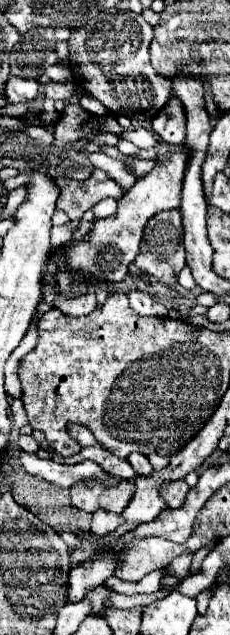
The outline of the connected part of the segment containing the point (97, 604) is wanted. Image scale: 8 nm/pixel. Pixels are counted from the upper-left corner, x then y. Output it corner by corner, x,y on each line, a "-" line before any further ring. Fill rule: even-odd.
96,587
96,589
92,589
92,593
88,593
88,599
92,601
92,611
96,615
106,609
104,607
104,599
106,599
108,593
110,593
110,589
106,589
106,587

